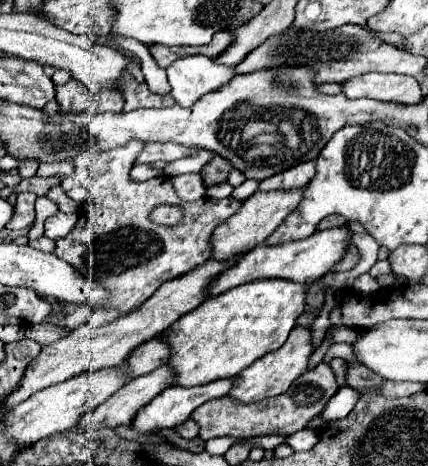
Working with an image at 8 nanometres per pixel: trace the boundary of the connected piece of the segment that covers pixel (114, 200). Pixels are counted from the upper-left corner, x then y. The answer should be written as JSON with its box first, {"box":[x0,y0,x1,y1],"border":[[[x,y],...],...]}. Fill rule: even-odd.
{"box":[56,140,242,315],"border":[[[132,140],[124,147],[114,147],[112,151],[102,151],[100,155],[92,155],[92,151],[88,151],[76,157],[76,173],[80,173],[80,181],[88,187],[90,201],[76,227],[66,237],[56,241],[56,255],[60,259],[80,269],[88,279],[104,283],[112,291],[108,307],[118,309],[120,315],[138,309],[164,281],[184,275],[204,263],[212,251],[210,243],[214,229],[242,205],[242,201],[232,197],[222,199],[222,203],[212,199],[192,203],[180,201],[172,187],[172,179],[164,175],[144,183],[132,181],[128,173],[144,145],[141,141]],[[160,203],[182,205],[186,211],[184,221],[170,229],[154,225],[148,219],[148,213]]]}

